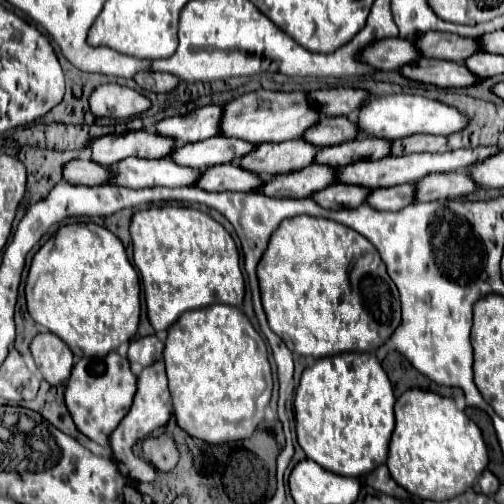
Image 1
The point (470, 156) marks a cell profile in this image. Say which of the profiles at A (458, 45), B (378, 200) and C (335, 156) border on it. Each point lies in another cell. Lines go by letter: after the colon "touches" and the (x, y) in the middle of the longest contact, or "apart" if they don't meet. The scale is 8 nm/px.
A: apart
B: touches (395, 185)
C: touches (365, 159)

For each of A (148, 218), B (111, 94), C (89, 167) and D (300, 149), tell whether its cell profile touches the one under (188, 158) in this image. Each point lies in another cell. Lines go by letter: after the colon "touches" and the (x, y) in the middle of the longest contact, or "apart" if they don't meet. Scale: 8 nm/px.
A: apart
B: apart
C: apart
D: touches (248, 155)

